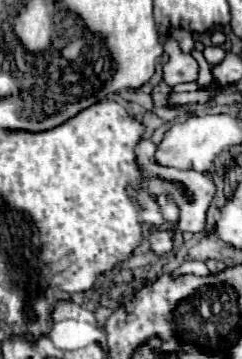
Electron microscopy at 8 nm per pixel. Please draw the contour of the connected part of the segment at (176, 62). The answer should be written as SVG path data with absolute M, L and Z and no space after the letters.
M168 39L164 49L170 55L168 63L164 65L164 81L168 85L176 85L176 83L184 83L184 81L196 81L196 77L198 77L196 59L192 55L184 53L176 39Z

